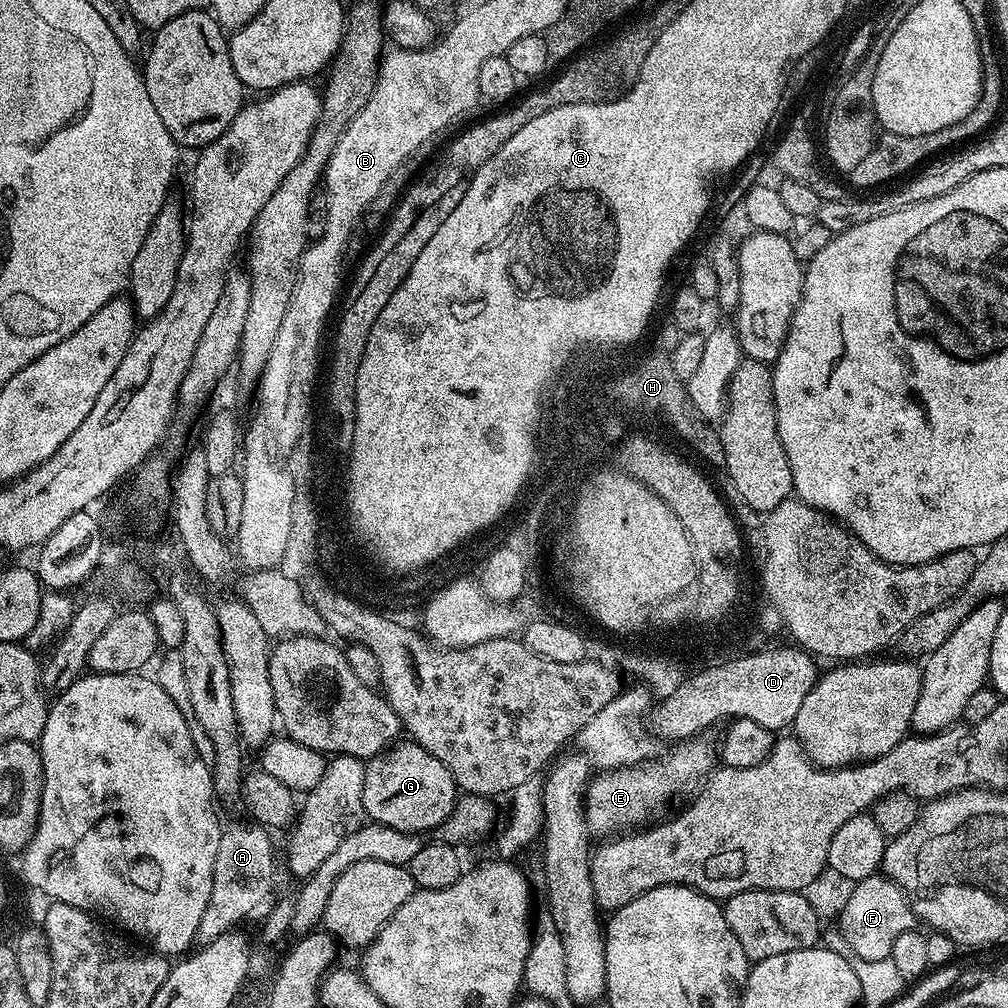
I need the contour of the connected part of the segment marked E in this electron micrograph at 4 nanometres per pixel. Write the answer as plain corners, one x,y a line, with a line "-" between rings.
704,738
681,740
673,748
676,749
666,753
664,760
656,758
636,767
604,770
593,775
586,793
588,827
593,833
601,832
601,837
608,838
633,826
647,825
655,812
662,811
671,802
675,792
682,791
691,780
707,777
718,760
713,745
711,748

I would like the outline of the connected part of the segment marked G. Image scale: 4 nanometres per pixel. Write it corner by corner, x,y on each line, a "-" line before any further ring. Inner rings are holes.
397,742
365,763
362,806
365,817
377,824
413,834
435,833
450,818
458,789
450,770
418,743

